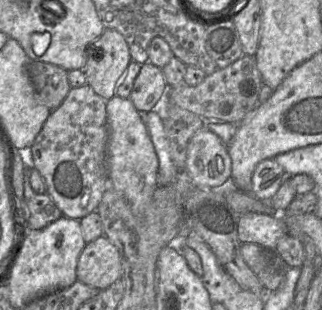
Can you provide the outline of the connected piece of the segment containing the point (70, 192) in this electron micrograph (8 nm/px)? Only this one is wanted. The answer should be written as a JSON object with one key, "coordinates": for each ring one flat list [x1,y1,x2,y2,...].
{"coordinates":[[87,83,79,88,70,88,61,105,51,111,31,145,34,168,44,180,46,193,64,217,80,221,96,211,104,192,110,187,106,167,106,104,107,101,96,94]]}

